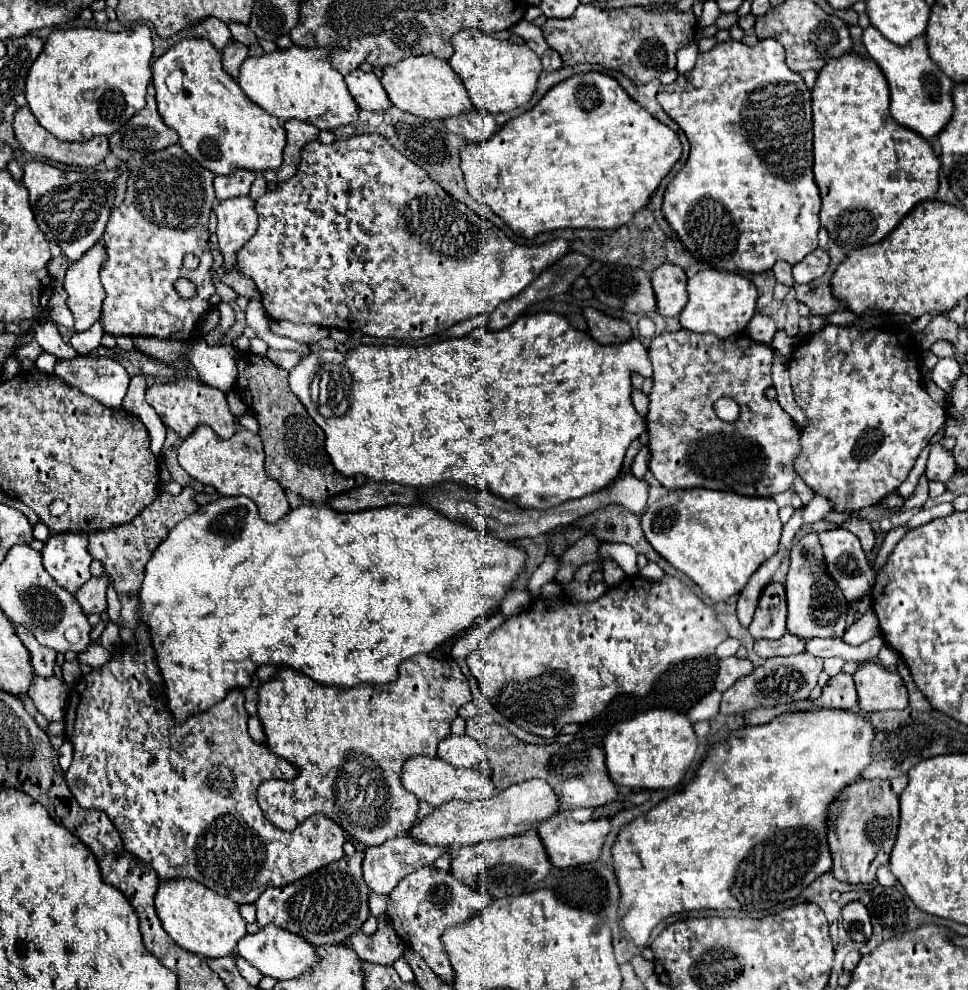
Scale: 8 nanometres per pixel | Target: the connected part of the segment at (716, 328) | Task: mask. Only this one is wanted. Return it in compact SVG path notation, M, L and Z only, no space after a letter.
M705 269L695 273L689 279L687 291L689 291L689 301L679 315L683 329L695 331L695 333L713 333L723 339L723 337L741 333L751 321L751 317L755 315L757 289L743 275L721 273L717 269Z

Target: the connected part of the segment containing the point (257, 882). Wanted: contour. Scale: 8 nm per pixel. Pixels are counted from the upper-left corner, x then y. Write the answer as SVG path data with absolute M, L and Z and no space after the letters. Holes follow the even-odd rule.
M139 623L133 635L135 643L129 645L129 649L113 653L107 665L93 669L77 683L77 707L67 707L65 735L73 743L73 763L65 779L81 807L105 811L121 833L125 851L151 865L161 879L187 877L239 905L255 903L269 885L289 885L343 859L345 831L327 815L315 813L295 831L281 831L263 815L255 799L259 785L271 779L291 780L299 773L291 763L273 755L265 743L257 743L249 737L249 713L245 711L243 689L231 689L223 701L177 723L169 713L163 713L165 683L155 659L149 627ZM145 671L153 673L153 681Z

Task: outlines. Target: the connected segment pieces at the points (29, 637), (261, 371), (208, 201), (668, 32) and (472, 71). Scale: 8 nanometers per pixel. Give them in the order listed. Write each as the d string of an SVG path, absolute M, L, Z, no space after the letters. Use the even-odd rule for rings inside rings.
M15 625L17 627L17 637L23 641L23 645L29 649L31 653L31 665L35 669L35 673L39 677L53 677L53 667L55 667L55 657L57 653L49 647L43 647L35 635L31 633L31 629L23 627L23 625Z
M243 353L239 357L239 381L237 389L243 393L247 405L253 409L259 421L259 437L263 439L265 449L265 471L275 479L283 489L313 501L325 503L331 495L343 493L351 487L357 487L365 477L341 477L335 473L329 455L325 451L325 433L317 423L307 415L305 407L287 387L287 371L271 363L263 355Z
M171 145L163 151L155 151L141 161L141 167L133 169L127 179L127 197L125 201L111 211L105 233L101 241L107 247L107 261L101 269L101 283L107 291L107 299L103 301L103 329L107 333L117 335L153 335L161 339L177 339L177 341L193 341L199 337L195 327L203 313L211 309L209 297L215 293L211 281L211 265L213 257L209 253L209 215L213 211L215 191L213 191L215 175L193 161L181 145ZM195 253L199 255L199 267L195 271L187 271L183 267L183 255ZM179 277L187 277L197 285L197 295L193 299L181 299L173 291L173 283Z
M671 3L621 9L597 9L593 5L579 5L567 19L547 19L541 31L545 41L561 53L563 65L599 63L607 69L625 73L635 85L643 85L651 79L657 79L667 69L675 69L675 53L681 45L695 37L697 19L693 11L675 11Z
M461 29L453 35L451 69L461 77L475 107L487 113L505 113L525 105L537 87L537 77L543 71L539 57L527 45L515 45L485 35L479 29Z

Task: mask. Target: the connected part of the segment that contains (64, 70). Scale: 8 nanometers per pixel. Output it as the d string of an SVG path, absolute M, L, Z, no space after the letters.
M147 25L119 33L83 27L53 31L25 81L29 109L39 125L59 141L89 141L95 135L111 135L145 107L151 57L153 43Z

